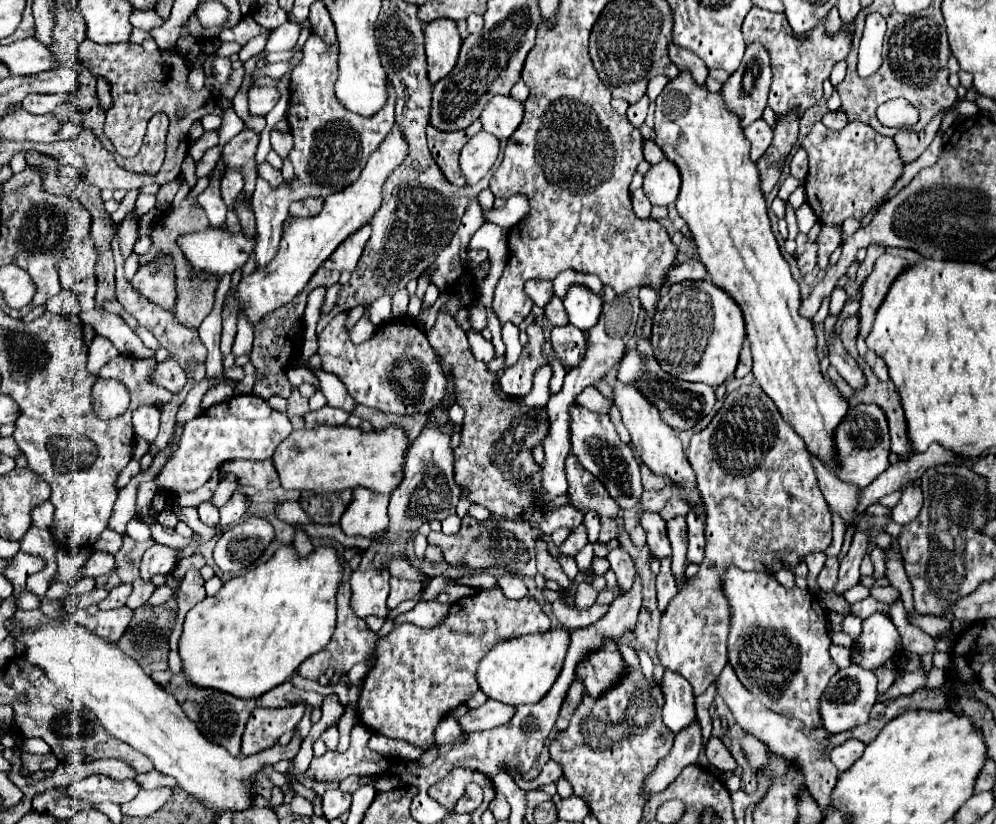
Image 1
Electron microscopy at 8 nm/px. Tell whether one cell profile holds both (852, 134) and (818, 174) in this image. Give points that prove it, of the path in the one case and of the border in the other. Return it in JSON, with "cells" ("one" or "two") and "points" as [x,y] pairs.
{"cells":"one","points":[[843,143],[827,166]]}

